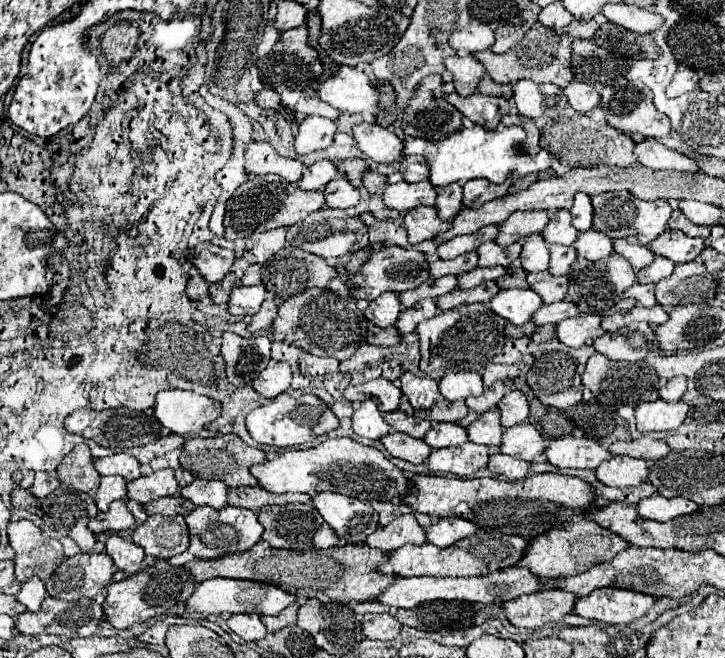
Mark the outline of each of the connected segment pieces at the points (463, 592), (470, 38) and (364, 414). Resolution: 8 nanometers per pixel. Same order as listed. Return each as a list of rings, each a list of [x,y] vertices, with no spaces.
[[[512,566],[506,570],[494,572],[494,574],[470,576],[470,578],[430,578],[430,576],[424,578],[422,576],[422,578],[396,580],[384,594],[378,596],[378,600],[388,606],[394,606],[394,608],[412,608],[412,606],[416,606],[420,602],[428,602],[428,600],[466,600],[466,602],[490,604],[490,602],[516,600],[516,596],[538,592],[540,588],[544,588],[540,576],[536,576],[534,572],[528,572],[528,568]]]
[[[472,20],[466,28],[456,30],[450,36],[450,46],[464,52],[484,52],[494,44],[494,30],[488,24]]]
[[[364,400],[354,406],[354,416],[352,416],[352,430],[368,440],[380,440],[386,436],[392,428],[384,420],[384,414],[378,410],[376,400]]]

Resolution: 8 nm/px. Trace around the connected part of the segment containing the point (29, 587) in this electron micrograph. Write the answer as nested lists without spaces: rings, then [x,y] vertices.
[[[32,576],[28,582],[24,582],[20,594],[16,596],[16,600],[18,600],[20,604],[24,604],[30,612],[40,610],[40,604],[44,602],[44,598],[46,598],[46,586],[44,586],[44,582],[42,582],[40,578],[36,578],[36,576]]]

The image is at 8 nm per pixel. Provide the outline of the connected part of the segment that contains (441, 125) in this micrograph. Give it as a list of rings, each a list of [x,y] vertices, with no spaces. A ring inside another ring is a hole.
[[[428,76],[410,100],[402,128],[406,134],[424,140],[442,140],[452,132],[464,128],[462,112],[444,100],[444,80],[440,76]]]

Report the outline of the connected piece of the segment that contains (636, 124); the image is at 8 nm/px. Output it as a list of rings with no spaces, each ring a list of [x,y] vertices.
[[[574,40],[572,42],[572,72],[576,80],[582,82],[596,82],[600,90],[600,108],[606,112],[608,124],[612,128],[618,128],[626,134],[640,132],[644,136],[652,138],[664,138],[672,132],[672,124],[668,116],[660,114],[652,102],[652,90],[644,86],[642,82],[630,82],[626,78],[626,72],[630,68],[630,58],[620,56],[616,52],[608,52],[596,44],[596,40]]]

